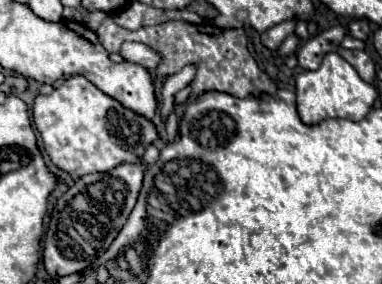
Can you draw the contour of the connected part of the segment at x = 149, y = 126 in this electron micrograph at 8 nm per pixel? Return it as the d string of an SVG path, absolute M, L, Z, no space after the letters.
M78 74L70 76L52 94L40 94L32 116L50 160L72 178L108 172L122 162L136 162L144 156L150 142L156 140L156 128L150 120L136 116Z

